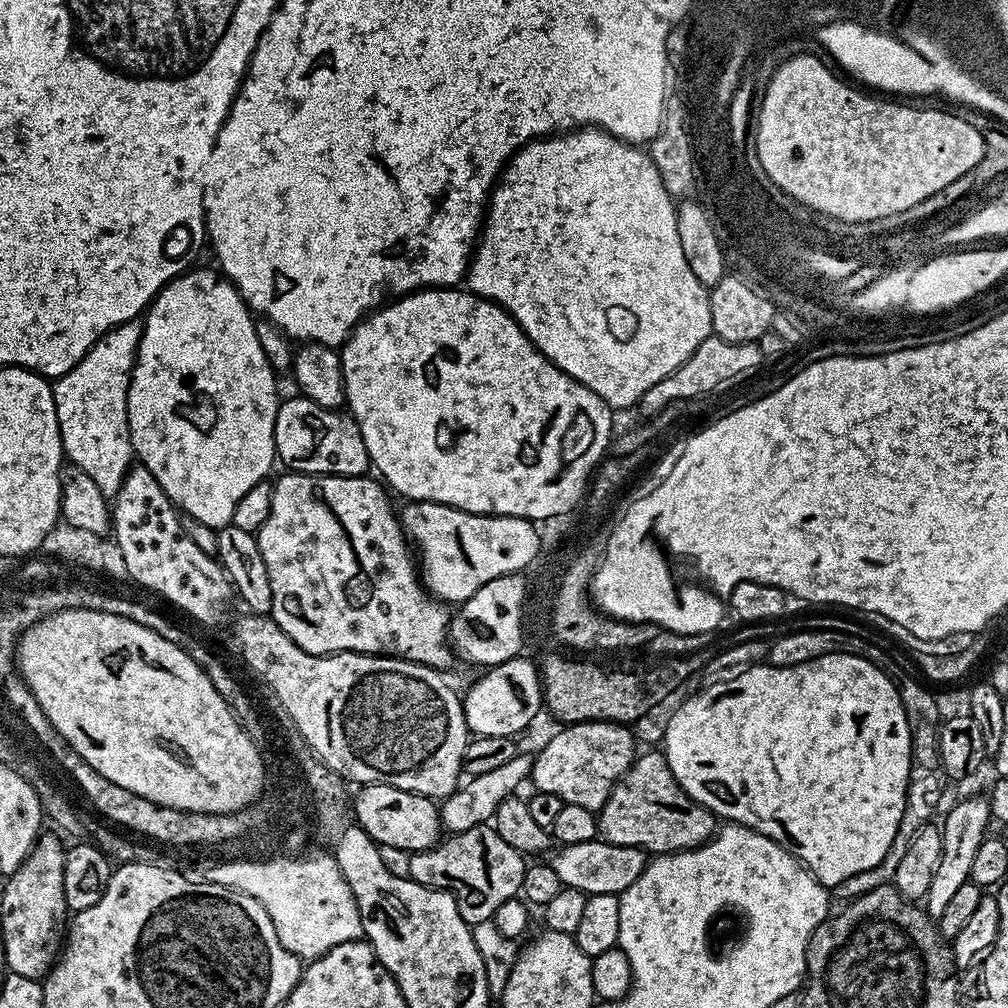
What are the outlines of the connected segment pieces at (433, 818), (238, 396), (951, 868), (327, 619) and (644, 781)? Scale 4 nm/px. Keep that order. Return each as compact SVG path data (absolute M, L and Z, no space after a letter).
M365 784L357 792L360 793L354 796L355 823L377 845L385 849L401 848L404 854L436 847L442 836L442 825L440 809L433 797L398 790L389 784Z
M198 268L185 271L175 280L168 281L146 309L146 315L142 320L144 333L136 351L136 364L132 368L132 381L128 391L128 433L132 439L135 459L143 468L150 470L154 478L158 478L158 486L162 486L162 490L172 499L177 509L184 516L219 530L231 525L234 506L238 506L238 502L242 502L242 498L246 498L246 493L254 490L254 486L262 483L267 477L264 475L271 470L272 463L274 465L277 463L274 422L276 411L280 408L280 400L278 395L276 396L278 373L270 366L266 354L262 354L262 342L258 342L254 313L240 296L240 291L227 276L217 274L215 271L212 273L208 268Z
M965 795L962 800L948 812L948 817L942 823L942 858L938 858L938 870L934 870L934 878L930 881L930 890L924 897L922 904L929 916L938 918L946 911L953 894L963 884L970 881L970 869L974 857L978 855L978 846L986 838L984 832L992 820L992 811L988 809L987 799L983 795Z
M289 471L280 481L272 484L272 501L268 516L262 522L259 532L255 533L258 550L266 564L270 589L273 595L273 606L270 618L282 629L295 644L315 656L330 656L333 652L367 652L380 654L391 649L395 655L413 660L416 664L425 664L428 668L445 670L454 661L454 652L446 643L450 636L450 608L447 603L433 598L422 583L417 561L414 559L410 541L400 526L397 509L392 509L393 497L386 491L379 479L371 480L371 475L363 476L310 476L307 472Z
M641 751L633 759L632 765L622 773L612 787L612 793L598 813L598 832L604 840L618 846L638 847L648 854L667 854L669 852L685 852L688 848L699 848L707 840L711 840L718 831L718 818L709 808L704 808L694 798L682 790L682 786L674 778L670 766L666 762L663 751Z

